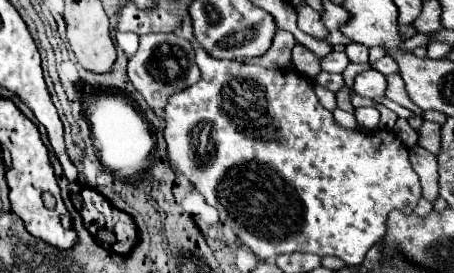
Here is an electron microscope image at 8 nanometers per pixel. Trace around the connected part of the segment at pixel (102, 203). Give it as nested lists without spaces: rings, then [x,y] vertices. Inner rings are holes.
[[[83,187],[79,195],[73,195],[73,205],[81,213],[85,227],[103,227],[115,235],[115,243],[109,247],[119,255],[129,255],[139,243],[137,225],[125,211],[113,207],[101,193],[95,189]]]

